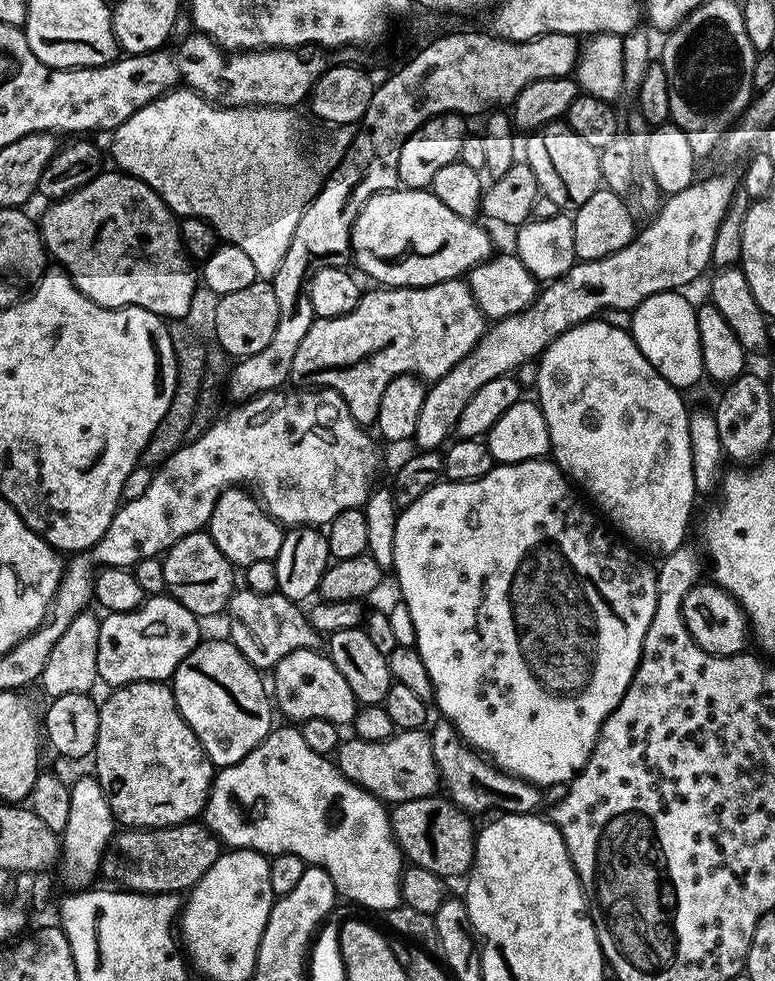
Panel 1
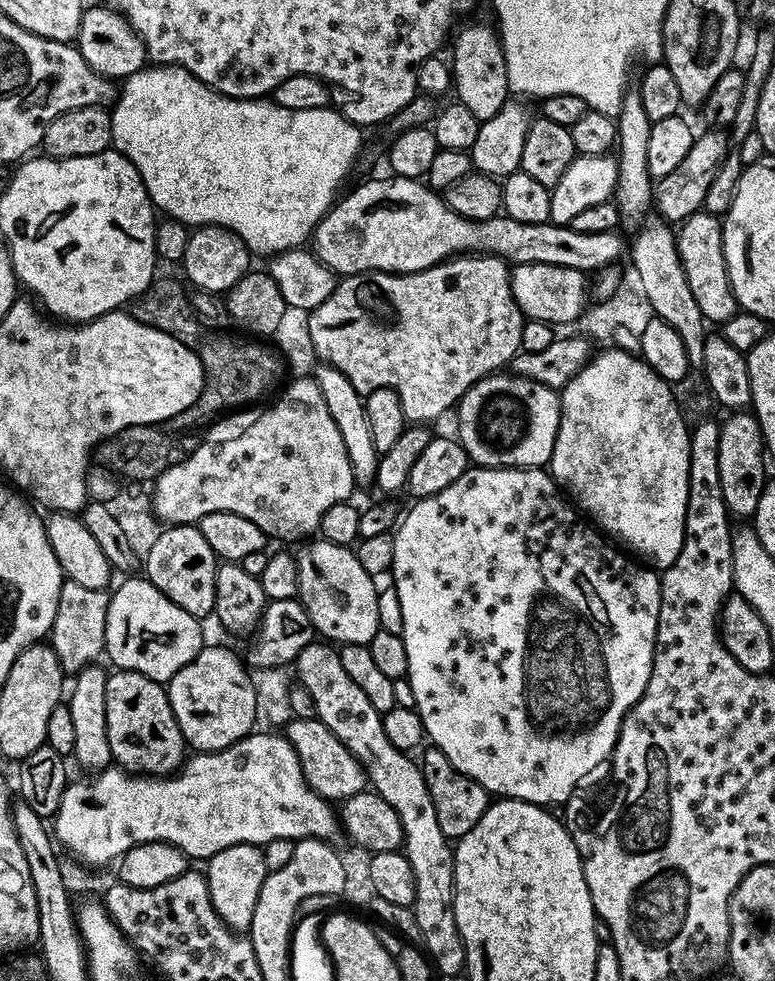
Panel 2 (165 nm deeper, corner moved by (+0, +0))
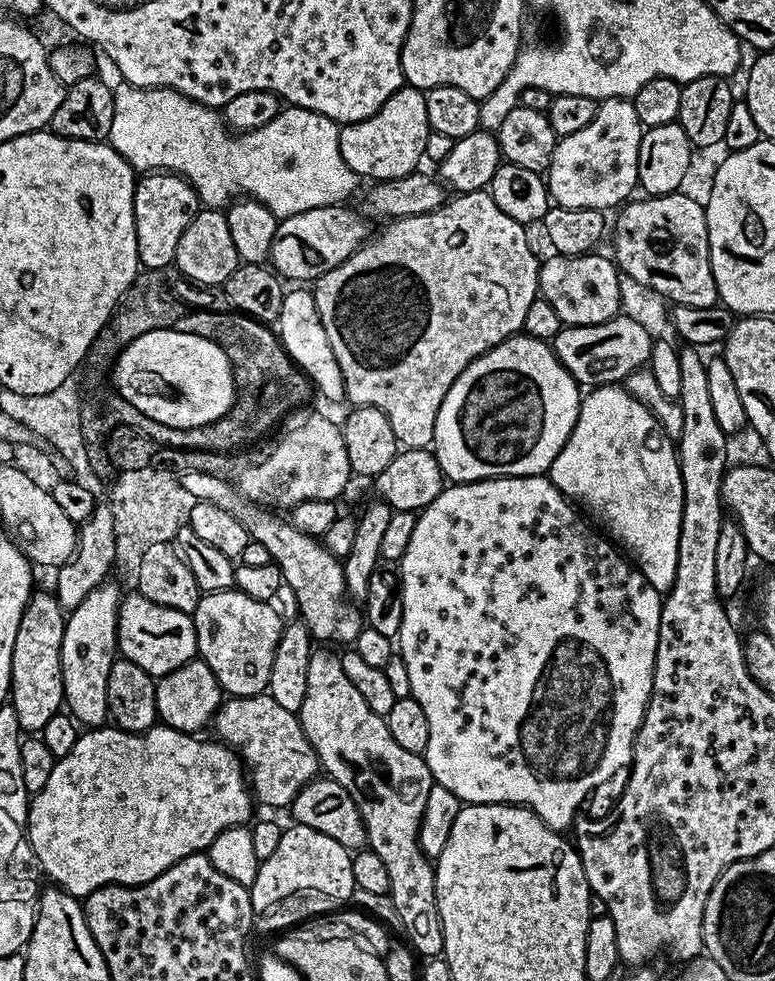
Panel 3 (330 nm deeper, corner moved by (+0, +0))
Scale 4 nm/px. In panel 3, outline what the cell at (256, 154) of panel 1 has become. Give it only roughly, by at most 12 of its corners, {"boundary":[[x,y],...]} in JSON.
{"boundary":[[117,83],[107,143],[205,209],[344,204],[341,125],[284,106],[228,127],[172,88]]}

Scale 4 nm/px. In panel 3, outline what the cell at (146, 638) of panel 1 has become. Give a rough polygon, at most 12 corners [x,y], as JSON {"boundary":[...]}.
{"boundary":[[138,590],[120,601],[116,643],[153,678],[197,655],[191,615]]}

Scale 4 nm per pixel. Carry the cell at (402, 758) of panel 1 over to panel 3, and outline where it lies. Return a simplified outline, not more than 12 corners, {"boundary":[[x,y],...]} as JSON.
{"boundary":[[225,699],[215,735],[253,797],[287,809],[321,775],[299,715]]}

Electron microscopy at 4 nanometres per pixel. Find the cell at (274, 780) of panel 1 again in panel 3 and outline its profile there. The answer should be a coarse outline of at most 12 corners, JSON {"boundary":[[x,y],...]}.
{"boundary":[[163,722],[81,731],[31,797],[86,898],[253,819],[240,757]]}

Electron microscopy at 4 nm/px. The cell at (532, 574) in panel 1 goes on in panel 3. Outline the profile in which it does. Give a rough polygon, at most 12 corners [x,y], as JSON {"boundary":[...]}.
{"boundary":[[544,474],[398,562],[433,781],[563,833],[632,763],[661,593]]}

